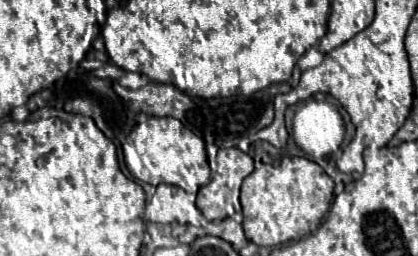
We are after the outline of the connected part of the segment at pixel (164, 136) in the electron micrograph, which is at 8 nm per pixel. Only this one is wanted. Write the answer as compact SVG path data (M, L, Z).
M147 117L137 123L123 143L123 157L129 173L143 183L169 183L185 189L187 193L197 193L199 187L209 183L211 171L203 139L173 117Z

